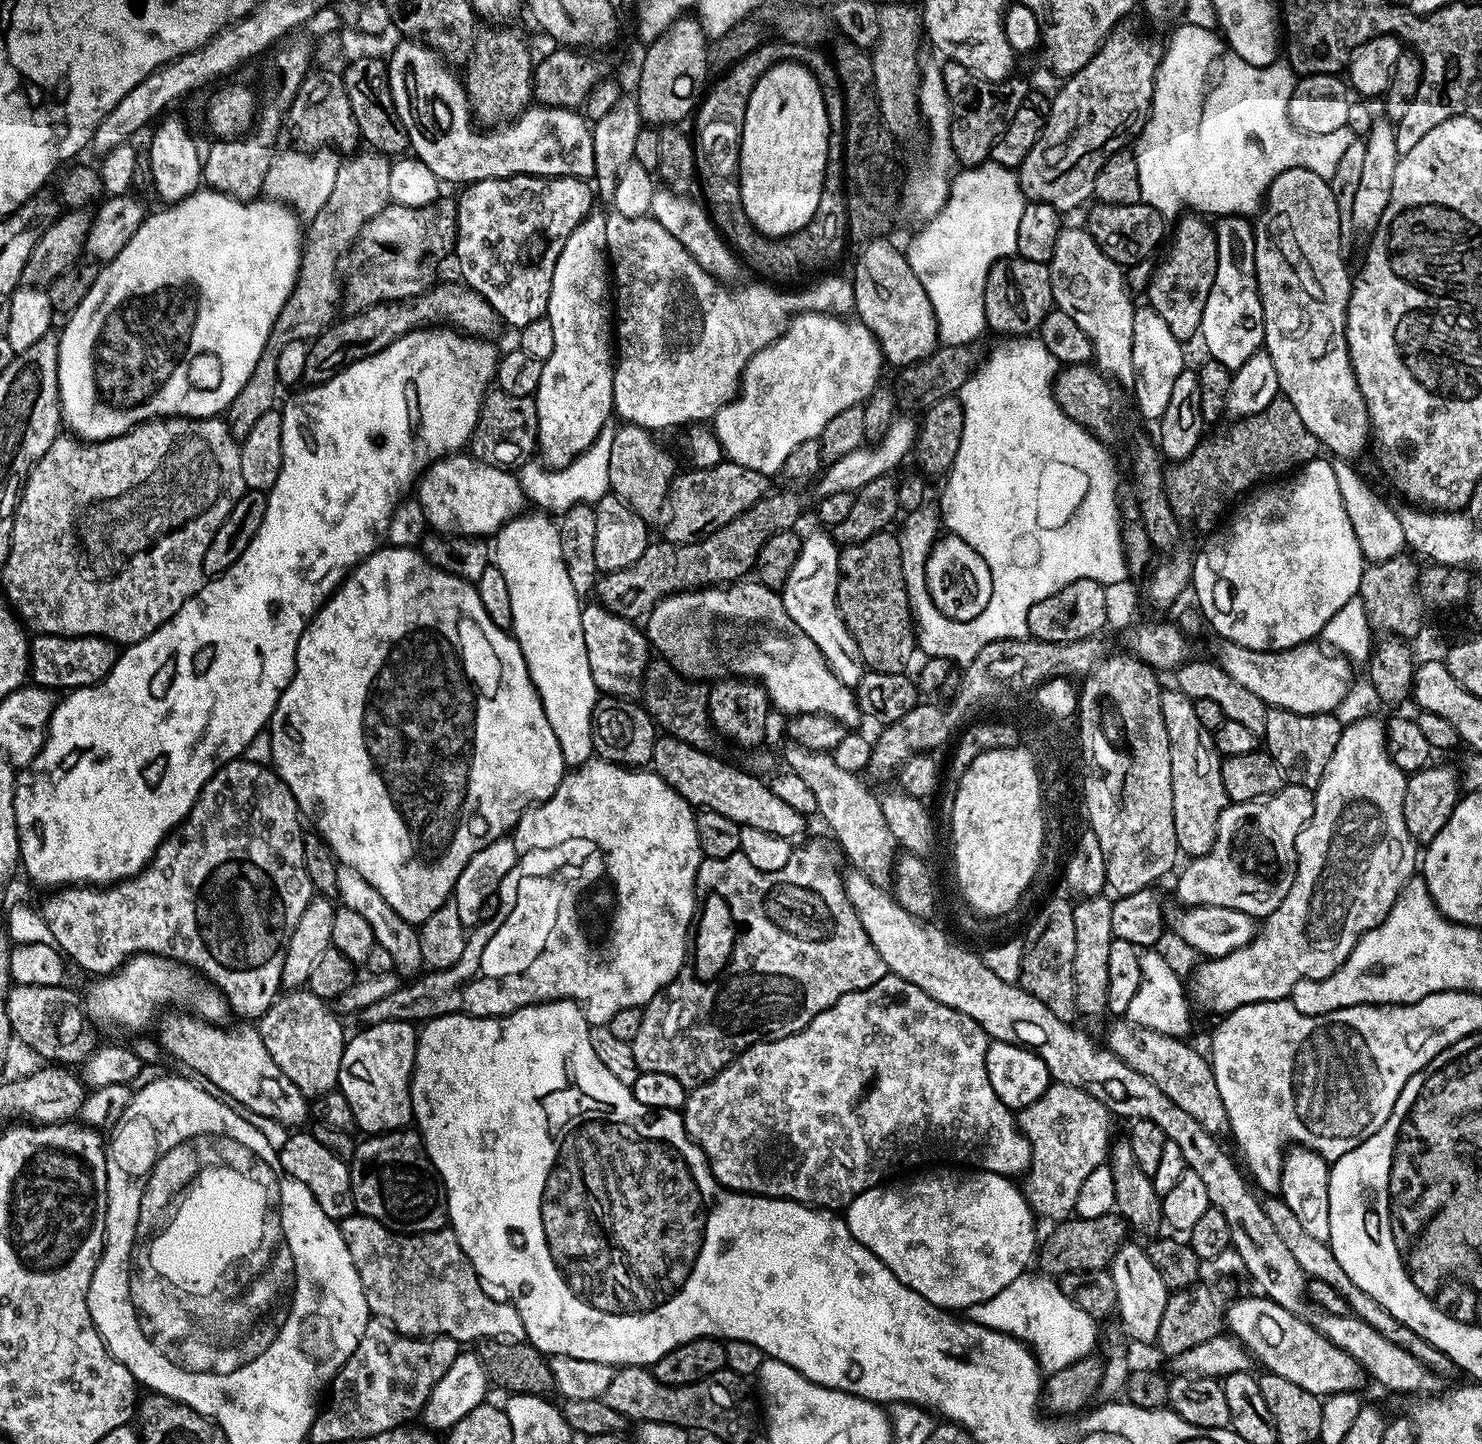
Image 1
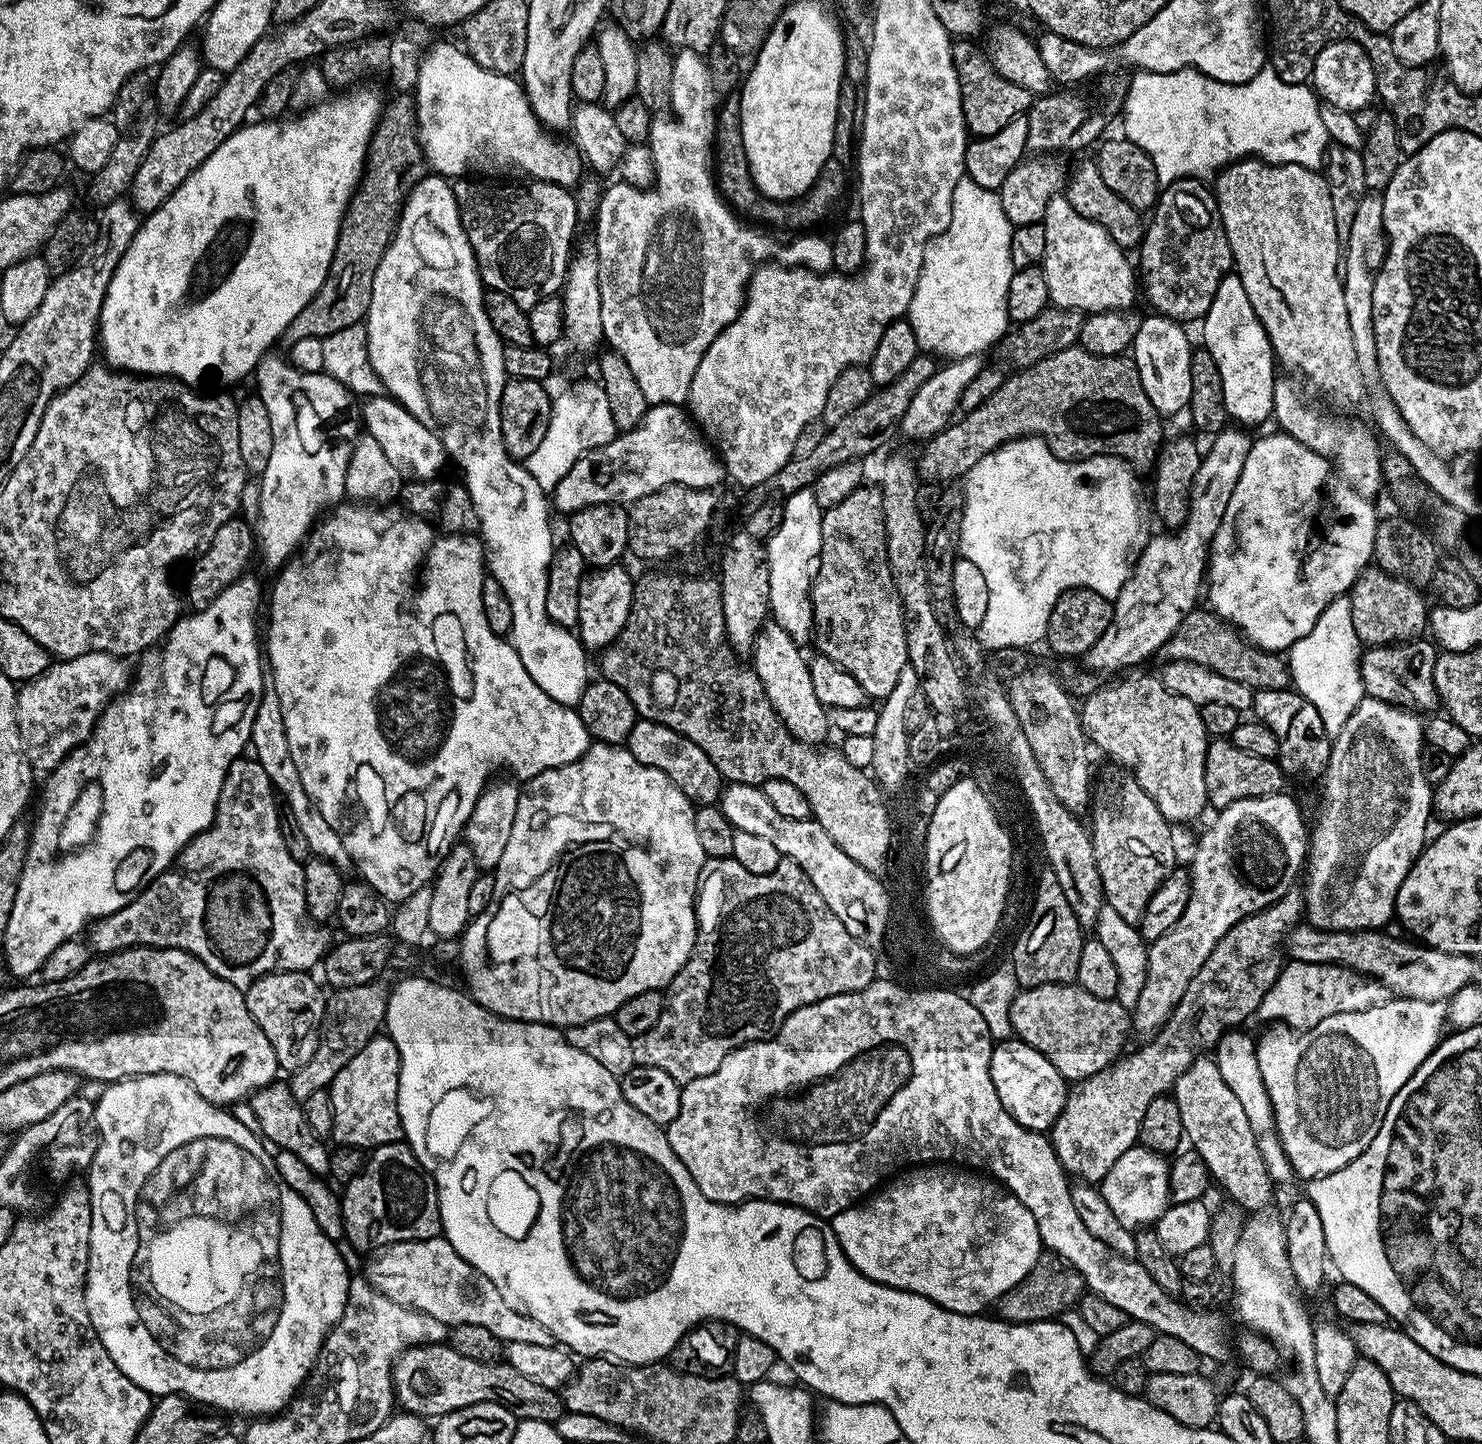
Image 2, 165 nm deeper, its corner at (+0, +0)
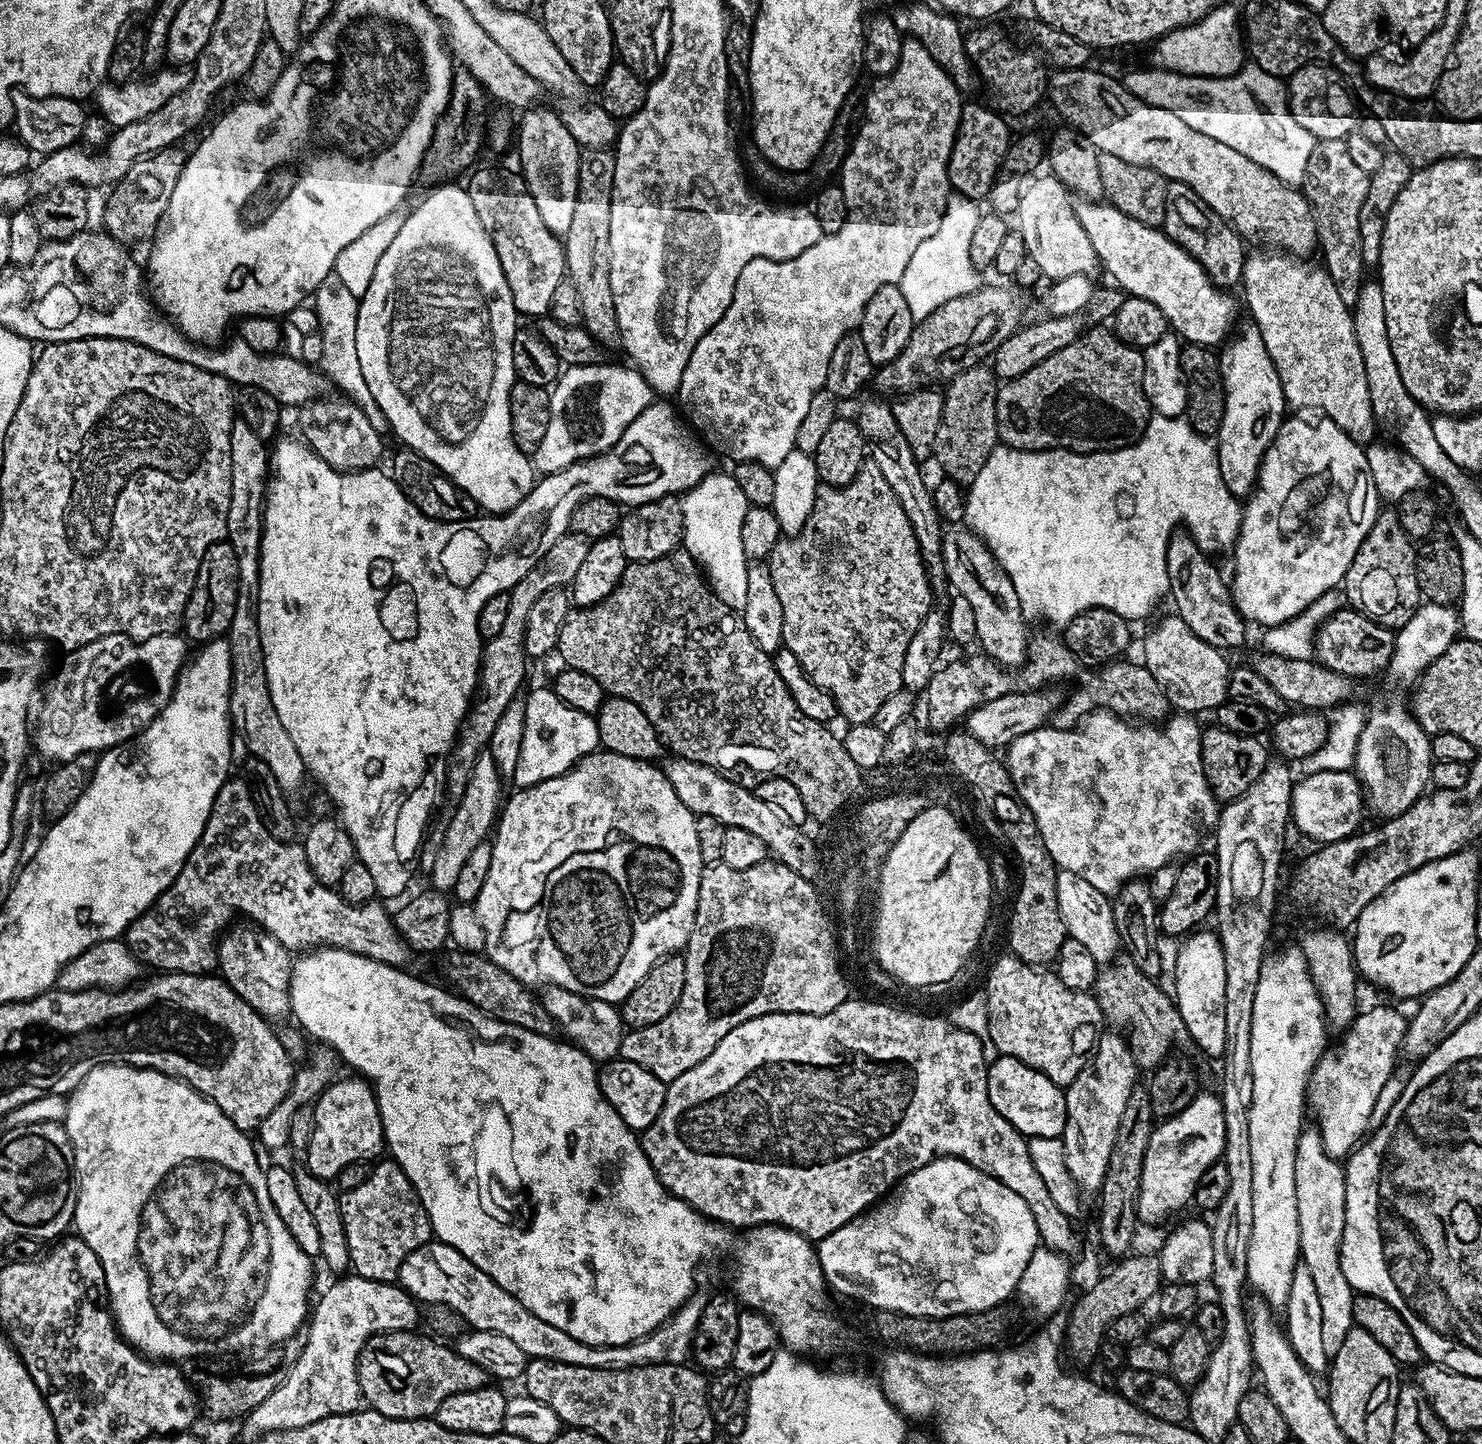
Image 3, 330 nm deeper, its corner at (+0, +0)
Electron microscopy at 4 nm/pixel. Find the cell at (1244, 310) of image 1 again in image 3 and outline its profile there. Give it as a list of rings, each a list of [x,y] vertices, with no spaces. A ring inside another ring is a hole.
[[[1242,324],[1239,325],[1240,333],[1238,328],[1223,345],[1224,353],[1221,351],[1218,356],[1224,379],[1226,410],[1222,414],[1222,426],[1214,437],[1222,482],[1226,482],[1226,490],[1237,498],[1252,495],[1262,458],[1286,419],[1282,382],[1278,378],[1278,370],[1274,370],[1274,362],[1270,362],[1270,354],[1266,354],[1266,342],[1262,342],[1262,334],[1256,324]]]

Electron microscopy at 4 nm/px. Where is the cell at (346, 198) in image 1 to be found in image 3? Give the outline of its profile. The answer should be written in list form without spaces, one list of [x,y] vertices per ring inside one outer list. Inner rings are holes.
[[[463,70],[453,71],[448,110],[436,123],[436,133],[427,154],[424,155],[424,163],[421,164],[418,173],[419,179],[425,180],[423,181],[425,185],[439,185],[441,182],[455,177],[452,176],[455,172],[465,171],[464,173],[467,173],[477,163],[475,160],[476,155],[480,152],[480,143],[483,140],[485,143],[486,140],[483,132],[484,107],[487,104],[490,104],[490,100],[483,86],[470,73]]]

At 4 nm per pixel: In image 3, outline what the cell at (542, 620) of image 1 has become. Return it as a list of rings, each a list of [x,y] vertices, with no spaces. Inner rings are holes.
[[[444,182],[433,187],[422,206],[410,214],[410,218],[402,225],[390,246],[386,247],[385,253],[390,254],[396,262],[404,264],[408,270],[434,270],[436,280],[424,282],[412,274],[406,274],[406,278],[371,278],[369,286],[380,290],[366,290],[359,299],[357,310],[356,345],[358,346],[358,366],[362,366],[362,378],[366,378],[366,386],[370,386],[370,394],[374,394],[374,400],[380,407],[379,415],[388,419],[392,432],[401,441],[403,447],[414,449],[422,458],[426,458],[435,466],[436,471],[447,476],[457,489],[473,505],[481,504],[483,511],[488,514],[503,514],[512,511],[512,508],[522,502],[530,494],[534,483],[534,464],[529,457],[525,456],[516,448],[510,426],[510,390],[516,383],[516,371],[514,370],[514,338],[518,331],[518,313],[514,302],[508,294],[506,280],[496,280],[496,268],[498,254],[494,250],[494,242],[486,234],[482,222],[478,222],[478,214],[474,214],[474,202],[470,202],[470,194],[467,187],[460,188],[456,182]]]

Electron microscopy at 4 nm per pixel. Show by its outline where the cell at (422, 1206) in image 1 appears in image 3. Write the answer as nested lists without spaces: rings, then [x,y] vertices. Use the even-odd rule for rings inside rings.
[[[384,1159],[373,1167],[362,1186],[354,1186],[354,1190],[344,1192],[339,1199],[351,1271],[362,1278],[392,1282],[399,1277],[402,1262],[429,1243],[433,1235],[430,1218],[410,1178],[406,1178],[395,1160]]]

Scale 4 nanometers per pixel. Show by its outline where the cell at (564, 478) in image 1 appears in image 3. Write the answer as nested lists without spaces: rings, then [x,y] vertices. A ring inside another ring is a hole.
[[[601,362],[598,364],[573,364],[565,367],[560,373],[559,380],[552,385],[550,391],[550,426],[546,426],[546,435],[542,437],[542,446],[538,446],[534,457],[534,468],[537,473],[547,474],[568,468],[580,460],[589,460],[591,456],[599,456],[622,438],[626,426],[642,414],[649,404],[653,403],[654,393],[644,381],[644,377],[635,367],[619,368],[616,364]]]

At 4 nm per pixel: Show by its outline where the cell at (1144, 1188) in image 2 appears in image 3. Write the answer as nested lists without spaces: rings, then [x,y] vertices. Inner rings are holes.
[[[1197,1091],[1196,1096],[1176,1116],[1161,1119],[1155,1125],[1146,1148],[1141,1172],[1141,1188],[1137,1198],[1137,1214],[1141,1221],[1156,1224],[1171,1212],[1189,1206],[1203,1174],[1219,1161],[1227,1146],[1227,1126],[1221,1097],[1214,1091]]]

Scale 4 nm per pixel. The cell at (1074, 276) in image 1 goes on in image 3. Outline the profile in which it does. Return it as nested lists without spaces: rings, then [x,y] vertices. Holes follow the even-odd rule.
[[[1039,176],[1020,194],[1018,231],[1026,242],[1028,259],[1038,262],[1041,277],[1048,279],[1049,276],[1049,281],[1052,282],[1065,280],[1074,274],[1095,277],[1101,271],[1100,259],[1098,254],[1094,254],[1094,246],[1090,246],[1090,238],[1086,238],[1086,230],[1082,230],[1082,222],[1078,222],[1069,193],[1055,176]]]

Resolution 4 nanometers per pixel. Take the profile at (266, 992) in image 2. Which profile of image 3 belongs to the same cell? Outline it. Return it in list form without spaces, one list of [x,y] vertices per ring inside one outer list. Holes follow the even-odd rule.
[[[256,926],[225,931],[216,950],[218,972],[248,1005],[265,1018],[289,1015],[292,1003],[288,997],[293,957],[269,932]]]

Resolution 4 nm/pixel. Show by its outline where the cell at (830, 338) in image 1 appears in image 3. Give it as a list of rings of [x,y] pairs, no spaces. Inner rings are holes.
[[[911,38],[904,40],[896,69],[889,76],[877,79],[873,84],[876,85],[869,90],[868,97],[864,100],[865,124],[857,130],[856,137],[852,140],[852,149],[849,150],[848,157],[844,160],[844,169],[838,177],[838,183],[844,192],[848,207],[848,217],[842,230],[821,235],[820,240],[814,242],[814,246],[810,246],[792,260],[767,260],[766,258],[748,260],[746,266],[742,266],[742,274],[738,274],[734,298],[726,314],[722,314],[718,323],[694,346],[686,362],[686,370],[682,374],[682,382],[678,389],[681,404],[679,407],[682,409],[683,419],[691,425],[695,435],[713,453],[721,452],[722,455],[729,456],[732,462],[741,464],[754,462],[766,468],[776,469],[786,458],[786,454],[790,454],[795,449],[798,425],[801,424],[802,417],[810,407],[814,394],[818,394],[824,388],[826,370],[830,366],[830,354],[834,354],[834,346],[838,346],[838,342],[842,342],[844,336],[855,333],[859,329],[863,311],[866,310],[867,303],[874,294],[878,293],[878,290],[891,284],[899,285],[902,274],[906,274],[906,266],[910,266],[910,258],[914,258],[914,250],[918,250],[918,246],[922,246],[926,238],[933,236],[942,222],[944,207],[950,195],[948,163],[950,162],[950,150],[954,146],[954,138],[960,125],[962,93],[942,70],[942,66],[938,66],[938,62],[930,58],[930,52],[926,50],[926,46],[922,46],[922,42]]]

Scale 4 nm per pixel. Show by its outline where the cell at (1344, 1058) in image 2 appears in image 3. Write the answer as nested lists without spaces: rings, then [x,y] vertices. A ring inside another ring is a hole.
[[[1396,1008],[1361,1011],[1343,1033],[1344,1041],[1336,1052],[1325,1051],[1312,1069],[1308,1077],[1307,1103],[1311,1111],[1312,1108],[1316,1111],[1320,1136],[1332,1157],[1347,1157],[1365,1139],[1368,1124],[1373,1123],[1372,1111],[1378,1094],[1382,1094],[1382,1086],[1386,1086],[1397,1067],[1396,1055],[1401,1055],[1409,1021],[1409,1017]]]

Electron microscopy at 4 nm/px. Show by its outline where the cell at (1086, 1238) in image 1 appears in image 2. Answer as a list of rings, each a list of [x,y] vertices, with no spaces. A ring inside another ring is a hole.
[[[1041,1251],[1034,1262],[1030,1274],[1018,1282],[1006,1294],[1002,1294],[994,1305],[994,1312],[999,1319],[1009,1320],[1012,1324],[1033,1324],[1036,1320],[1054,1320],[1063,1317],[1080,1300],[1086,1292],[1082,1274],[1074,1270],[1070,1262],[1066,1262],[1055,1252]]]

